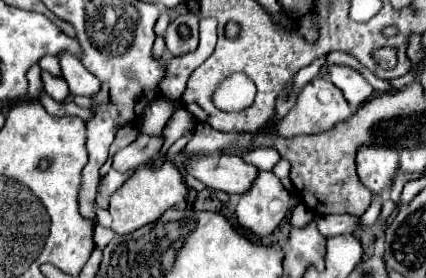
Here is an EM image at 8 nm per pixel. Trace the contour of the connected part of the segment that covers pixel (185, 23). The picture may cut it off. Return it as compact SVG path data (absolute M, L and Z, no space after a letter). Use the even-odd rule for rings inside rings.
M177 18L175 22L171 22L169 30L165 32L165 42L173 56L195 52L199 44L197 18Z

